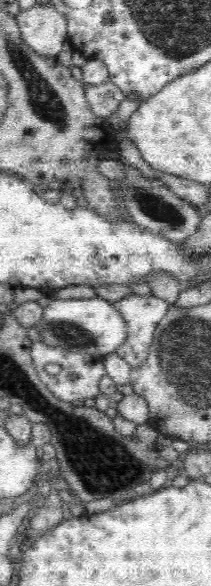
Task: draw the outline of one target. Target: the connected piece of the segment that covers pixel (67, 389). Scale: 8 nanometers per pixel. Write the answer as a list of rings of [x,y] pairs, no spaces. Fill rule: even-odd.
[[[34,342],[31,347],[31,358],[33,359],[34,368],[37,376],[42,380],[42,383],[53,394],[62,401],[72,402],[76,399],[90,399],[96,398],[100,393],[98,384],[102,376],[108,375],[106,367],[101,358],[96,358],[88,354],[69,352],[60,347],[50,347],[42,342]],[[58,364],[62,366],[62,371],[56,375],[48,375],[45,371],[46,365]]]

